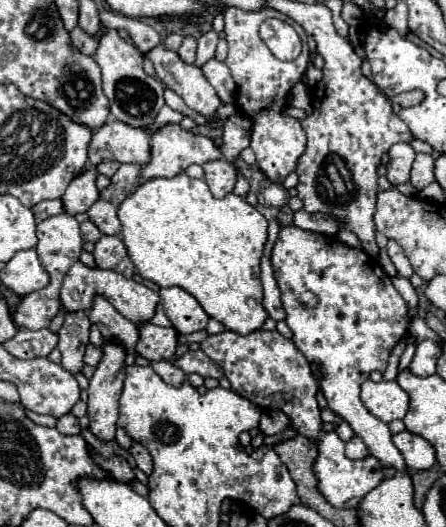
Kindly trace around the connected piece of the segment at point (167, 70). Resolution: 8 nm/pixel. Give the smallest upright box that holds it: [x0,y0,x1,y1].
[144,44,220,122]

